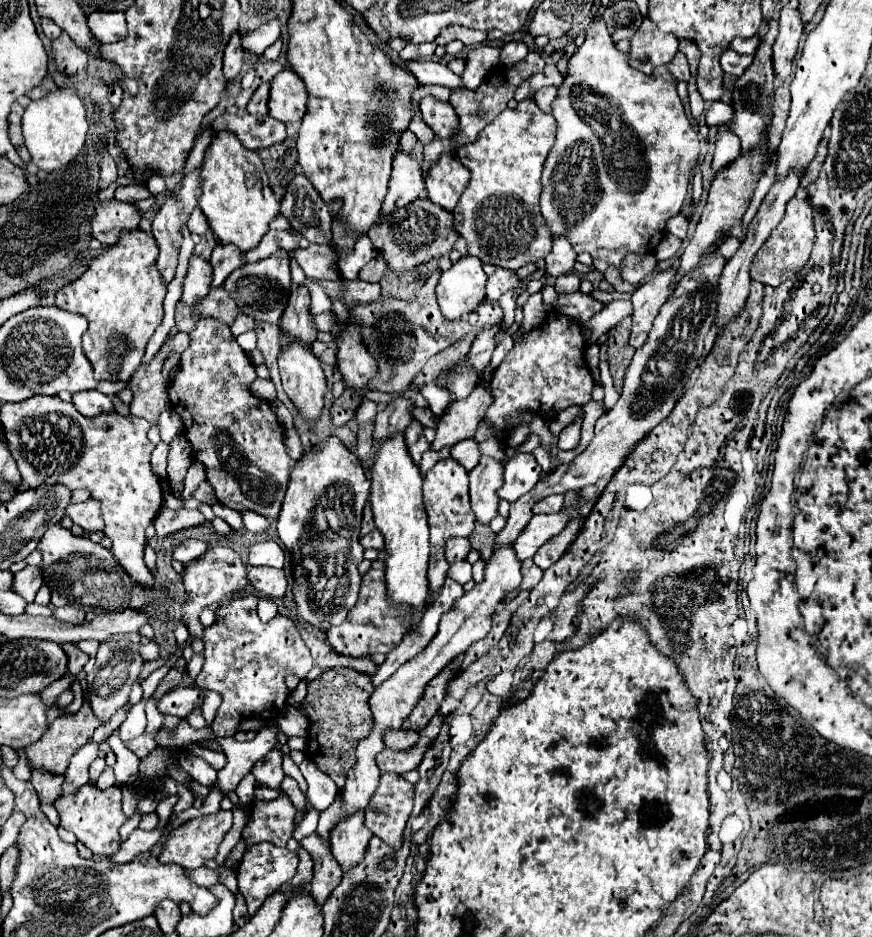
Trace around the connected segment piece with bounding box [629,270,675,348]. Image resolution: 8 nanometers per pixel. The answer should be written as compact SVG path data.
M665 270L657 278L647 282L645 286L639 286L633 292L633 298L631 298L631 302L633 302L633 316L631 316L633 326L631 326L629 346L641 348L641 344L645 344L649 330L653 326L653 320L657 316L657 310L673 294L671 280L669 280L673 274L675 274L673 270Z

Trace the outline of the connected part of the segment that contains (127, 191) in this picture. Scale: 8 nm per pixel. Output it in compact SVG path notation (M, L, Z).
M127 184L127 186L119 186L115 190L115 198L119 202L131 202L131 204L135 204L135 202L145 200L149 196L151 196L149 190L145 186L139 186L139 184Z

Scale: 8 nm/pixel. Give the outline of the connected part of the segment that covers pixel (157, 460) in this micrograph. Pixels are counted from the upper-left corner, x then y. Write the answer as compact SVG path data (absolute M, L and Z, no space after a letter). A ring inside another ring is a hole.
M163 442L157 444L157 448L153 450L153 456L151 456L151 464L153 464L153 472L165 480L165 466L167 466L167 452L169 452L169 446L165 446Z

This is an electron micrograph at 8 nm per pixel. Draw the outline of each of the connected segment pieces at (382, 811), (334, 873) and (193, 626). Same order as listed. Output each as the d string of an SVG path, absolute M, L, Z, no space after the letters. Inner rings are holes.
M393 772L381 774L379 788L375 790L375 794L369 802L369 808L365 808L365 826L377 838L381 838L393 852L397 852L403 846L403 832L405 832L409 814L413 810L413 804L415 804L415 784L407 782L403 776L393 774Z
M311 834L299 842L311 856L313 856L313 880L311 880L311 896L317 900L319 906L331 896L331 892L341 884L343 872L337 860L333 860L331 850L321 844L321 838L317 834Z
M211 546L199 560L185 566L183 584L185 584L185 592L189 594L189 600L183 606L183 620L189 628L189 634L195 638L204 632L203 626L199 624L201 610L209 604L215 604L215 602L221 602L223 598L229 598L237 590L243 590L247 584L247 570L243 566L243 560L239 558L239 554L235 554L231 548Z

